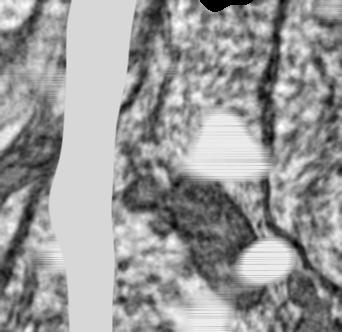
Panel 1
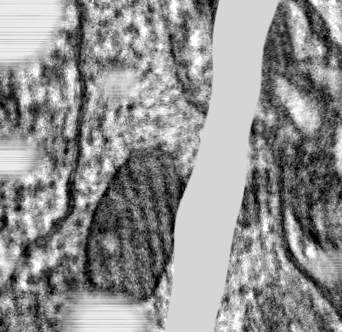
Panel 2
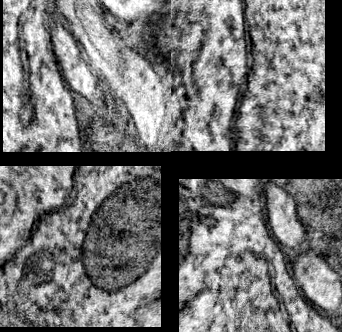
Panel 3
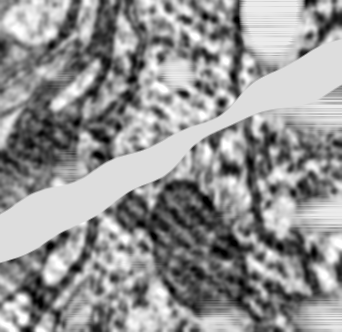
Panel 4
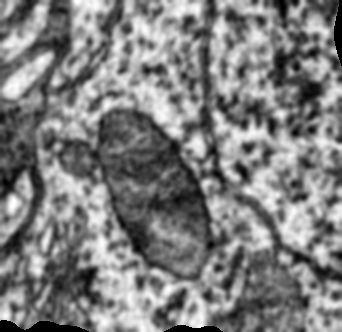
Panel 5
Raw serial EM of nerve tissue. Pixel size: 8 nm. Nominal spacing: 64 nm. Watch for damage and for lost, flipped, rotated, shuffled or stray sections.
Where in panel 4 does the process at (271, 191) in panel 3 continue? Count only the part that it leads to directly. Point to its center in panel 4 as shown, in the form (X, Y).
(66, 253)

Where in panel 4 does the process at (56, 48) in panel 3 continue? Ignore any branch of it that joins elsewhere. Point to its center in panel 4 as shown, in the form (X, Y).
(80, 83)

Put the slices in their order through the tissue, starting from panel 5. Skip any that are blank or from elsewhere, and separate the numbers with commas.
5, 2, 4, 1, 3

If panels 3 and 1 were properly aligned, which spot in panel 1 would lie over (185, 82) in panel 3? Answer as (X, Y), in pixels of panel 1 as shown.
(337, 105)

